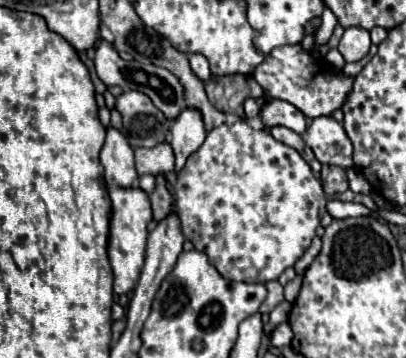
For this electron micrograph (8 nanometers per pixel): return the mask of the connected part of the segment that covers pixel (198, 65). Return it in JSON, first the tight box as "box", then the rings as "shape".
{"box":[188,53,212,83],"shape":[[[192,53],[188,59],[190,59],[190,67],[192,67],[194,75],[196,75],[198,79],[202,79],[204,83],[208,83],[208,81],[212,79],[212,73],[210,73],[208,61],[206,61],[200,53]]]}

